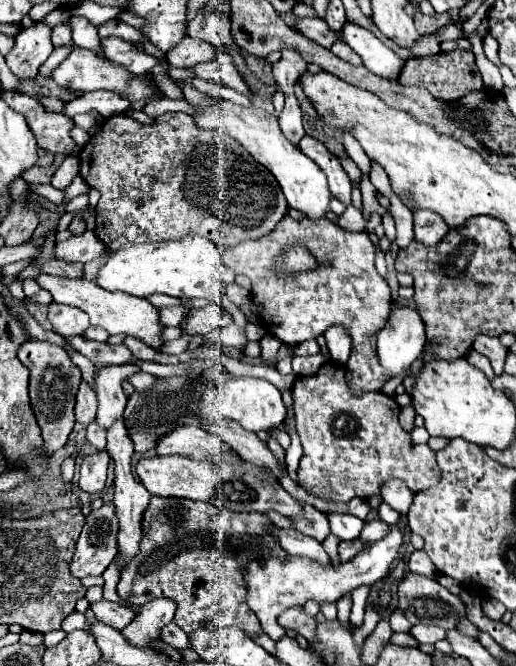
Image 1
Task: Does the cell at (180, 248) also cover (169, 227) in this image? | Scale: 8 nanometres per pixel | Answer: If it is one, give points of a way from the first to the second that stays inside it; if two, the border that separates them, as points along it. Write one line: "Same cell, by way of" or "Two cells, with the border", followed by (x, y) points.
Two cells, with the border (112, 251), (146, 242), (180, 239), (191, 233), (205, 237), (205, 239), (213, 241), (213, 243), (216, 243), (223, 249)

